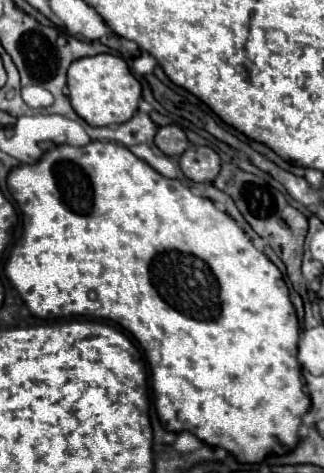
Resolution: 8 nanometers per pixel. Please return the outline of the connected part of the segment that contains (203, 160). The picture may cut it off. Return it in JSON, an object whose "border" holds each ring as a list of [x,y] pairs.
{"border":[[[188,147],[178,157],[182,173],[192,181],[212,181],[220,171],[220,157],[210,147]]]}

